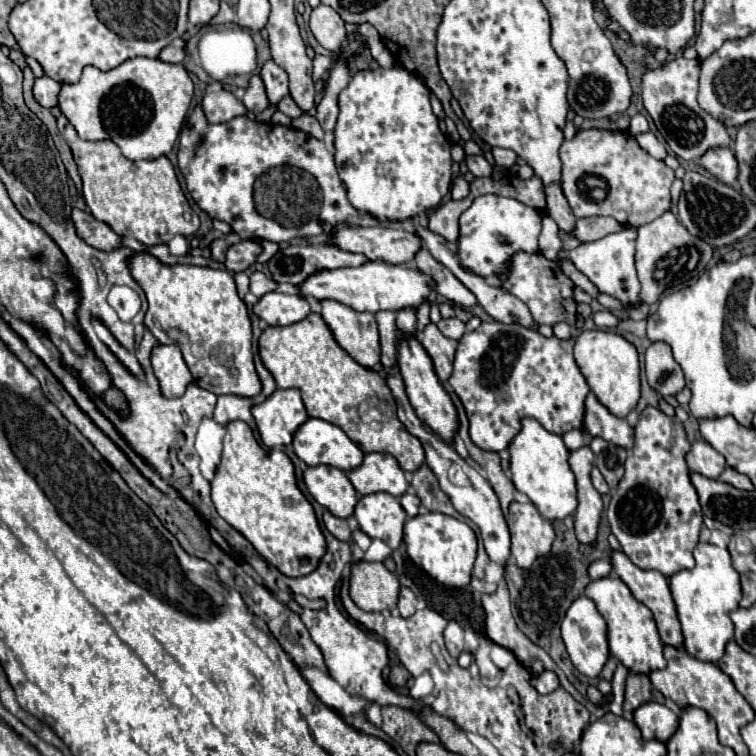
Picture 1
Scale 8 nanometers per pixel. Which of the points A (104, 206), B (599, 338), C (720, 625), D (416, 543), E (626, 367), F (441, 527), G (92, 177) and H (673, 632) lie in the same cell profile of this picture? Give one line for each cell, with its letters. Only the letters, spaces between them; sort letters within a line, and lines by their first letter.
A G
B E
C
D F
H

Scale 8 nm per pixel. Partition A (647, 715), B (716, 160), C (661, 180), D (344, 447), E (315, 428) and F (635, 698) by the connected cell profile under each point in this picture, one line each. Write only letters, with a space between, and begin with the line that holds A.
A
B
C
D E
F

